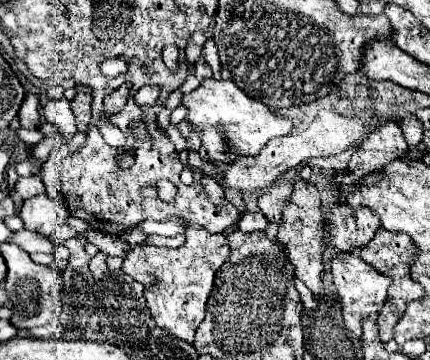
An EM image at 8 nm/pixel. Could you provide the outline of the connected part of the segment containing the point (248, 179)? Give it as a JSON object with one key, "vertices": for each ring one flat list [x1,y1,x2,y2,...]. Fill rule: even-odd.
{"vertices":[[322,111,318,113,316,121,302,133,290,133,286,137,276,137,268,141,262,147,262,153,256,157,238,157,232,165,226,167,226,171,220,177,222,187,232,187,236,191,256,191,270,187,280,175,284,175,290,167,296,167,300,161,306,161,310,157,326,157,326,155,336,155,338,151,348,149,350,145,358,143,364,133,364,125,370,115,360,115,360,117,344,117,334,111]]}

